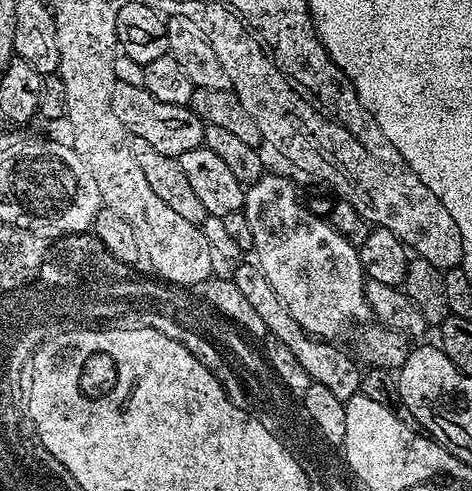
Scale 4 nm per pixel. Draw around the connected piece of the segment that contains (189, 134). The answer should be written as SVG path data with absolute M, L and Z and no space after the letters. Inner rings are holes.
M116 82L114 92L110 96L110 104L114 108L114 116L122 120L122 124L133 139L150 144L150 148L166 156L179 158L182 152L190 152L204 145L206 123L191 108L156 100L143 86Z

